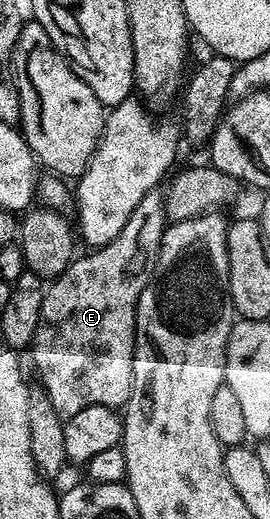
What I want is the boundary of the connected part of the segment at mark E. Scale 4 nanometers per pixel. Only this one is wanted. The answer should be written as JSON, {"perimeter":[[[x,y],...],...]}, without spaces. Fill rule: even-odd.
{"perimeter":[[[154,190],[146,194],[143,202],[131,210],[127,226],[103,247],[90,251],[90,256],[78,255],[46,287],[43,310],[39,310],[39,326],[31,345],[33,364],[37,367],[40,387],[44,388],[51,406],[68,418],[87,410],[87,406],[107,406],[120,409],[129,401],[133,385],[133,359],[135,358],[135,338],[137,337],[137,303],[143,286],[147,286],[157,263],[157,251],[163,242],[167,227],[165,196]]]}

